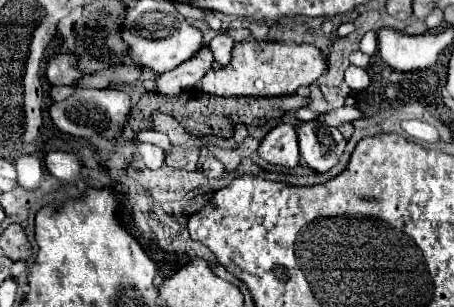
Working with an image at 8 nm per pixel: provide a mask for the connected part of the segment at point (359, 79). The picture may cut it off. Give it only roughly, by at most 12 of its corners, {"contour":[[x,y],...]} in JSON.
{"contour":[[350,65],[344,74],[354,92],[369,86],[370,76],[364,68]]}

